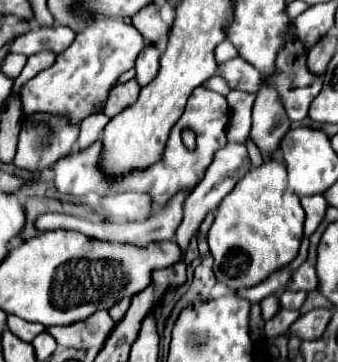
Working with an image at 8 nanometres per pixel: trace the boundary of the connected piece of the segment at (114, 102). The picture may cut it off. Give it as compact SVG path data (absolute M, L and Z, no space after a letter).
M136 79L124 83L124 85L114 85L110 91L110 97L106 101L104 107L104 115L108 115L110 119L116 117L120 111L124 111L124 107L130 107L132 103L136 103L136 95L140 93L140 87L136 85Z

